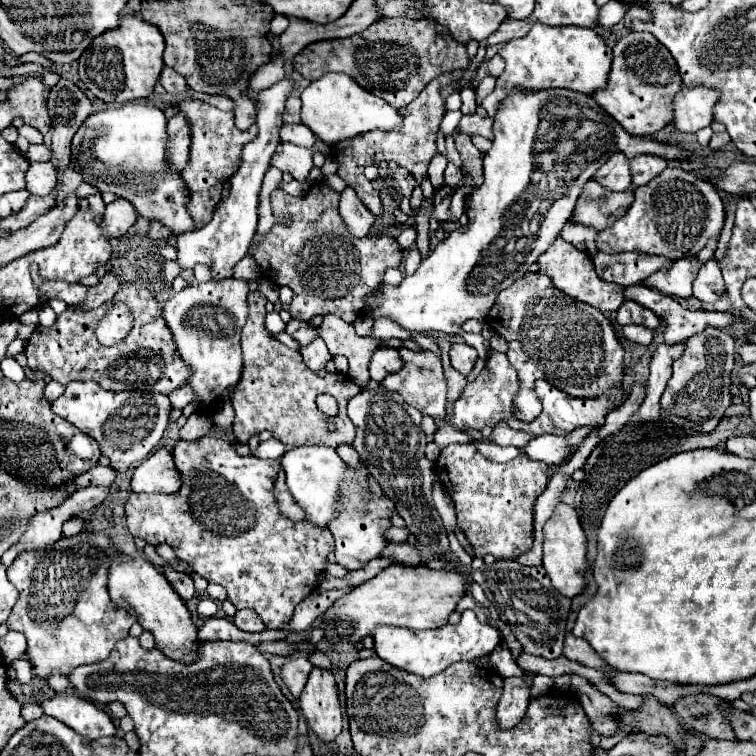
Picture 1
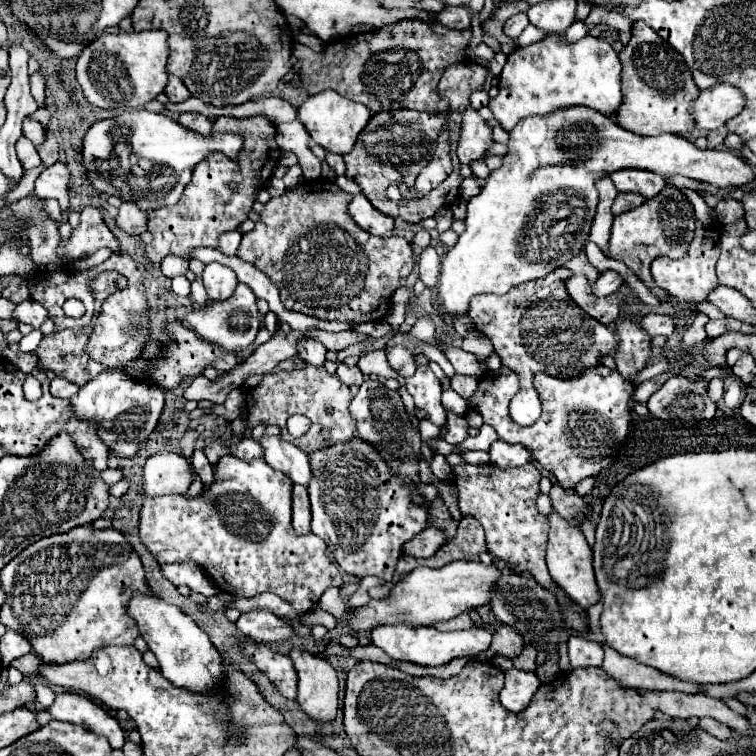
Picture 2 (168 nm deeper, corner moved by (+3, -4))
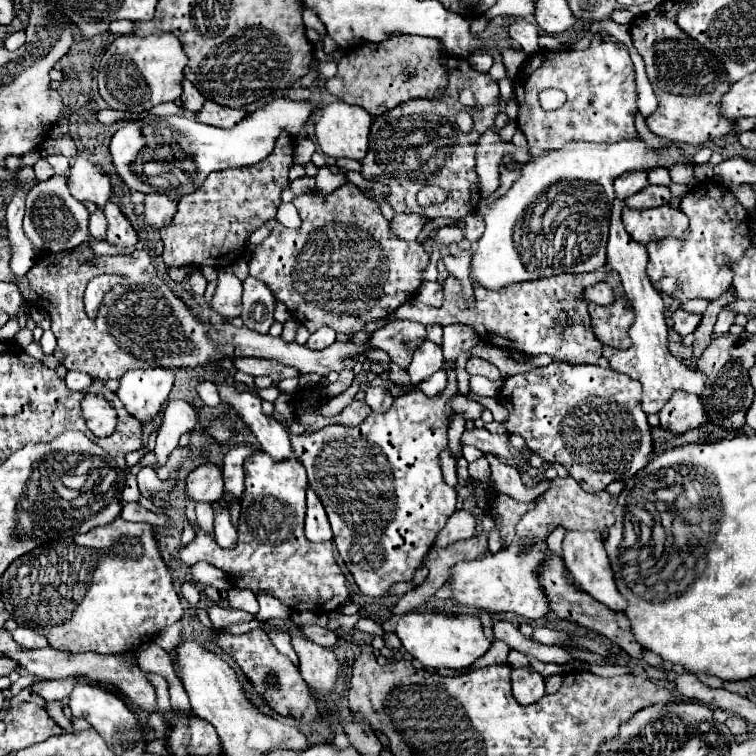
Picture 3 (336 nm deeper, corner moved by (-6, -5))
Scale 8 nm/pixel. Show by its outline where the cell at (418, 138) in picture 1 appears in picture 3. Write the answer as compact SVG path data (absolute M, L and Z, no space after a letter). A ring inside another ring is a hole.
M444 57L444 67L448 71L448 83L446 83L446 91L440 97L436 97L436 99L410 99L406 103L400 103L392 111L386 111L382 117L374 117L372 131L370 131L372 149L362 159L362 175L366 179L378 179L380 183L386 183L390 187L388 203L398 213L418 213L418 215L424 215L428 219L438 219L438 217L464 219L468 213L476 211L476 207L480 203L480 181L478 181L478 173L476 173L476 145L478 145L478 139L484 131L496 131L496 125L494 125L494 119L498 115L496 99L500 93L498 93L498 83L488 73L474 71L466 59ZM462 89L472 89L476 101L482 107L482 111L466 109L466 111L470 111L470 117L474 121L474 127L470 133L462 133L456 125L456 115L460 111L464 111L462 103L458 101L458 95ZM424 185L438 185L442 189L448 189L450 197L440 205L422 207L416 203L416 193Z

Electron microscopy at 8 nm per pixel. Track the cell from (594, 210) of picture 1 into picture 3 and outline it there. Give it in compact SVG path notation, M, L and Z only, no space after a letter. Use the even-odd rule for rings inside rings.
M648 185L630 199L626 199L626 205L632 209L648 209L648 207L660 207L670 203L670 189L664 185Z

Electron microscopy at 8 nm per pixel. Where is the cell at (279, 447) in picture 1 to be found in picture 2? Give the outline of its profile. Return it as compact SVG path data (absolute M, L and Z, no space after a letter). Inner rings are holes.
M241 438L237 444L231 444L231 454L241 458L241 460L251 460L251 458L263 458L263 446L253 442L251 438Z

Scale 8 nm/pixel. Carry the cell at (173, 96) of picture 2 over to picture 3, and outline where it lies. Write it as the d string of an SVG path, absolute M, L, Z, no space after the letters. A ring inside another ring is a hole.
M182 81L182 87L184 87L184 93L182 93L182 103L184 103L184 109L188 109L188 111L194 111L194 113L198 113L200 109L202 109L202 105L204 105L204 97L200 95L200 91L196 91L194 87L190 87L190 81Z

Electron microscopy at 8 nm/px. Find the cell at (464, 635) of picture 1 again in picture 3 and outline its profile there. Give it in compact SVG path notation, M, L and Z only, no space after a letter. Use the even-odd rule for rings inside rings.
M436 611L408 613L400 617L396 625L396 635L400 637L404 649L414 659L418 659L426 669L470 667L490 647L490 641L486 639L482 631L480 619L476 615L466 615L466 613L456 613L456 615L446 615L446 613L436 613Z

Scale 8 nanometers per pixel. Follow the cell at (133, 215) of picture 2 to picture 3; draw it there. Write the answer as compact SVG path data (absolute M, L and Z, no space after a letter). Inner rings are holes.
M150 193L144 199L144 219L150 227L162 229L172 223L172 217L178 211L178 199L170 199L164 193Z

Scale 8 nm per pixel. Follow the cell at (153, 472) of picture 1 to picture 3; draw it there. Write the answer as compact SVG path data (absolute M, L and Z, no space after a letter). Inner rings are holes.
M204 463L198 469L194 469L188 479L186 479L186 491L196 499L196 501L206 501L214 503L222 499L222 469L214 463Z

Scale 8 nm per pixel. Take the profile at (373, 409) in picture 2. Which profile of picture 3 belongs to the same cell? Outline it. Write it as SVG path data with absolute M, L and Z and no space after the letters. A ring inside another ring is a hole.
M368 387L368 391L366 391L366 403L376 413L390 409L392 401L394 401L394 397L390 395L390 391L386 387Z

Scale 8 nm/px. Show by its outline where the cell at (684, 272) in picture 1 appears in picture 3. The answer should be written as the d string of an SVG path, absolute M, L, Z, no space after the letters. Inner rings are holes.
M710 179L694 187L682 201L680 211L690 219L688 231L680 237L664 237L660 241L650 241L646 245L650 261L648 261L648 277L654 283L654 289L666 293L668 297L686 303L690 299L718 299L724 291L732 287L732 269L718 267L714 257L716 253L724 253L730 263L738 263L746 249L750 247L750 225L748 213L740 205L740 201L732 195L728 187Z

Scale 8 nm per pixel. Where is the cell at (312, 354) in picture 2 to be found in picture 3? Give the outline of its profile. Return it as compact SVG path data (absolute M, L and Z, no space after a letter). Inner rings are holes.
M322 327L322 329L318 329L316 333L310 335L306 347L314 349L314 351L320 351L320 349L330 347L334 341L336 341L336 331L330 329L330 327Z

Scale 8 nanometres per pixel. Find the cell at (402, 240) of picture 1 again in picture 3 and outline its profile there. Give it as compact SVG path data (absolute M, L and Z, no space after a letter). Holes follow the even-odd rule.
M442 227L442 229L438 229L438 231L432 231L432 239L436 241L436 243L456 243L456 241L460 241L464 235L462 235L462 229L458 229L458 227Z

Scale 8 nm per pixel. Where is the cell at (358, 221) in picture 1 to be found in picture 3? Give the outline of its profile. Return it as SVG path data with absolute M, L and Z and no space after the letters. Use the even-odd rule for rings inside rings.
M396 215L394 223L390 225L390 229L394 231L394 235L398 235L404 241L414 241L418 237L418 233L422 231L424 223L428 219L424 219L422 215Z

